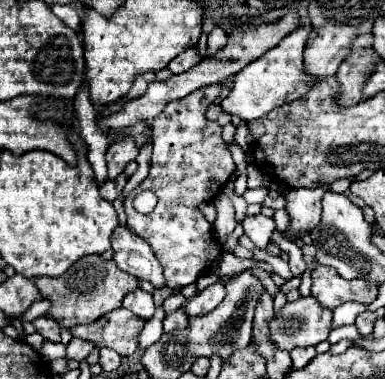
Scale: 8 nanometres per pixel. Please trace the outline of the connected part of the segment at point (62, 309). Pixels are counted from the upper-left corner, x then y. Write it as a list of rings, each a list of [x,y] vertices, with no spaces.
[[[101,255],[83,257],[81,261],[77,261],[77,265],[73,265],[73,269],[69,269],[69,273],[65,273],[65,277],[37,277],[35,283],[39,293],[51,301],[51,309],[45,315],[67,329],[75,325],[89,325],[105,313],[121,307],[125,293],[139,287],[133,275],[117,269],[113,259],[105,261]]]

